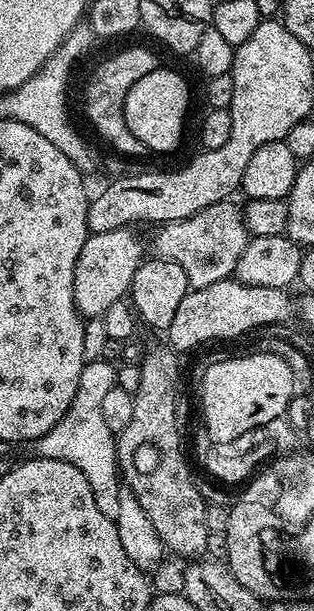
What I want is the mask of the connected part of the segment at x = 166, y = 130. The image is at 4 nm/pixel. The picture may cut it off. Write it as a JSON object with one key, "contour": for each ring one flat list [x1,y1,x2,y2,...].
{"contour":[[159,66,152,70,152,74,144,74,144,78,128,90,128,98,124,98,124,118,128,122,128,130,132,130,132,134,136,134,151,153,170,152,182,140,189,104,190,88,185,78,166,66]]}

